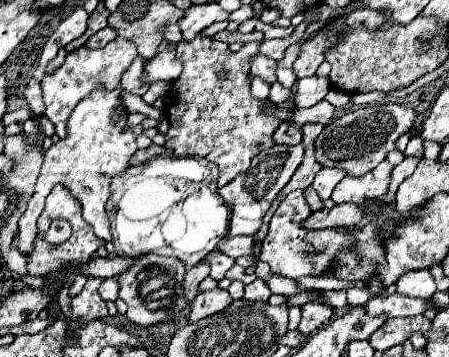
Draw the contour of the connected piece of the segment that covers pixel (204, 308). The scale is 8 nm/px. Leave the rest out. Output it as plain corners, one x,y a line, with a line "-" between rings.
217,287
213,291
201,291
201,293
197,293
197,297
191,303
191,311
187,315
187,321
197,321
197,319
209,317
213,313
219,313
221,309
229,307
231,303
233,303
233,299
227,289

